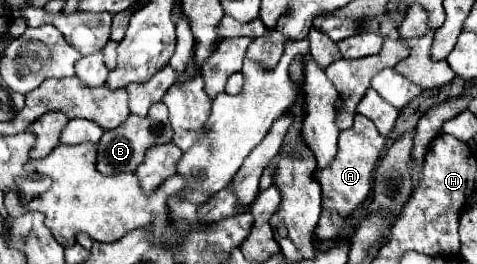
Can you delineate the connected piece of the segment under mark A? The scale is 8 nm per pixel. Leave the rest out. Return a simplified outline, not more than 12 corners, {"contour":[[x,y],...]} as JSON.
{"contour":[[366,116],[340,132],[316,174],[322,206],[346,218],[366,200],[386,138]]}

